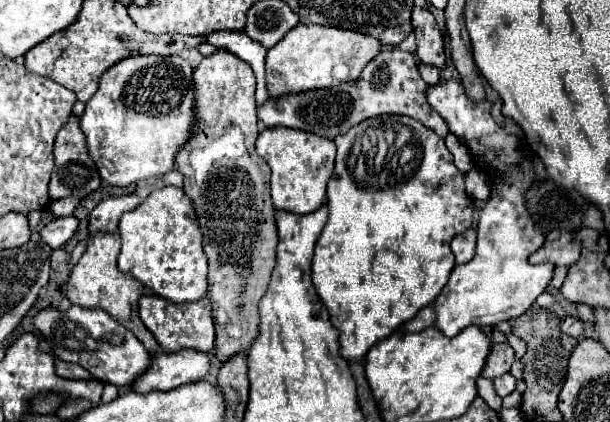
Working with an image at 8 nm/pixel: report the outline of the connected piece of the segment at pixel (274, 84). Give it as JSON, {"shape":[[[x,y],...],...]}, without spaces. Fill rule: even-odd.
{"shape":[[[297,24],[279,44],[269,48],[265,56],[265,80],[269,98],[283,98],[285,94],[301,94],[319,88],[339,86],[345,80],[359,78],[369,60],[377,56],[381,42],[359,32],[341,30],[333,26]]]}

